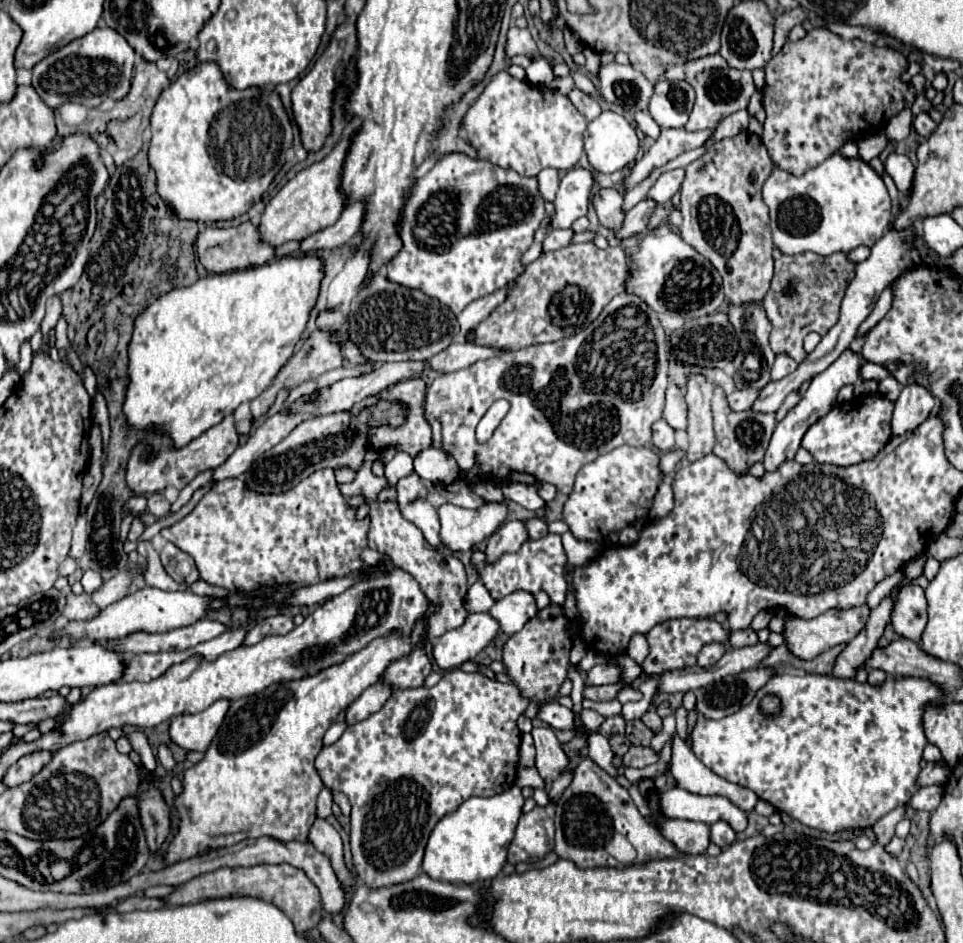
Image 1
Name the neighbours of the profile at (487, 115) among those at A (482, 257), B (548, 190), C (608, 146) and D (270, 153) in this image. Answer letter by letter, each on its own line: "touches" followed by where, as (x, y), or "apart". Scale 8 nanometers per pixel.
A: touches (504, 168)
B: touches (548, 167)
C: touches (583, 138)
D: apart

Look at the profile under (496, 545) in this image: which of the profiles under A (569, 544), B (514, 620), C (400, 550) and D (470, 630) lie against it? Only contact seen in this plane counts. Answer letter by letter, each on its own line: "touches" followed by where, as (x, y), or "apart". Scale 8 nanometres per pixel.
A: apart
B: apart
C: apart
D: apart

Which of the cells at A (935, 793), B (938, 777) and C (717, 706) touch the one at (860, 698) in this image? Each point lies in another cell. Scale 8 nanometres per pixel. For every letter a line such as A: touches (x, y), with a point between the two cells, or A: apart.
A: touches (911, 796)
B: touches (916, 778)
C: touches (741, 707)

